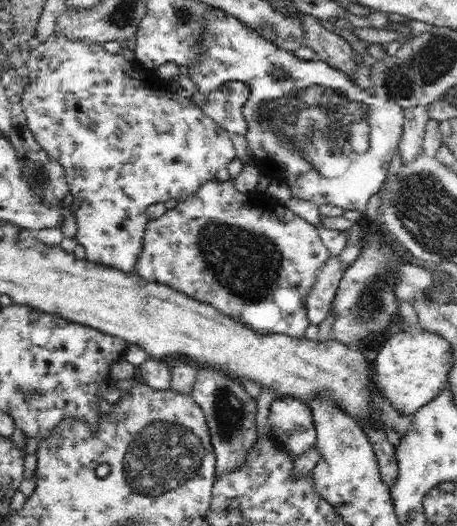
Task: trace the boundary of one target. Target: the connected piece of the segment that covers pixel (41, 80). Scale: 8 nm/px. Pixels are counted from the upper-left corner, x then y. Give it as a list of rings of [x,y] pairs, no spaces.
[[[55,32],[46,41],[36,42],[33,50],[26,56],[30,83],[23,95],[18,98],[25,109],[29,126],[34,132],[37,142],[49,153],[51,158],[61,162],[67,172],[67,183],[73,197],[81,199],[82,204],[77,208],[77,239],[85,247],[85,260],[92,266],[117,269],[125,275],[138,275],[138,258],[142,255],[144,234],[149,222],[146,208],[154,203],[165,203],[170,199],[179,202],[189,193],[195,193],[202,185],[216,181],[219,169],[227,168],[236,158],[236,150],[229,139],[227,131],[207,117],[199,107],[196,107],[189,95],[181,95],[172,90],[170,81],[159,80],[155,72],[148,72],[136,58],[128,61],[121,55],[109,53],[97,40],[87,40],[85,37],[67,36],[63,32]]]

